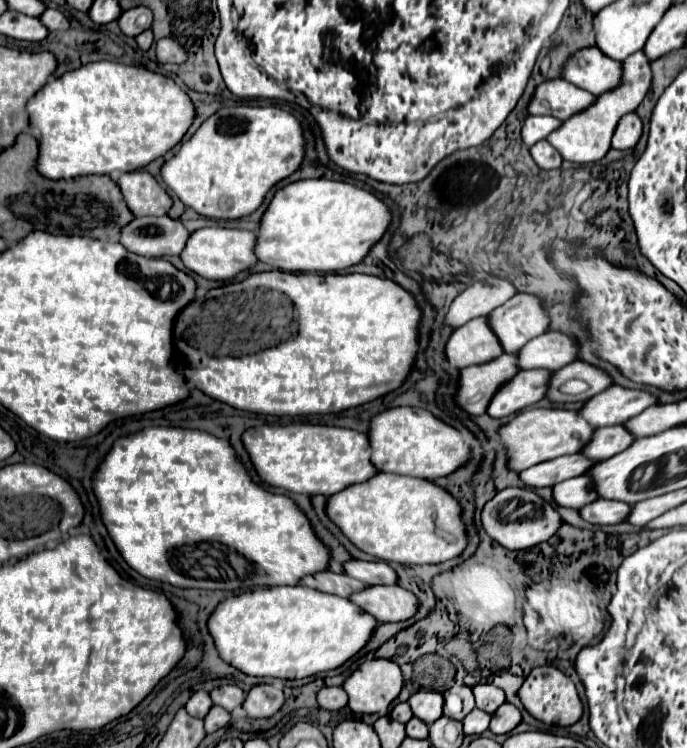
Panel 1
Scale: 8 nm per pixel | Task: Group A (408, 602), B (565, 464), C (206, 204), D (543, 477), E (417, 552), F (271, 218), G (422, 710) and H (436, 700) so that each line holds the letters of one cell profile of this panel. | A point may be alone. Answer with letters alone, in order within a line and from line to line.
A
B D
C
E
F
G H

